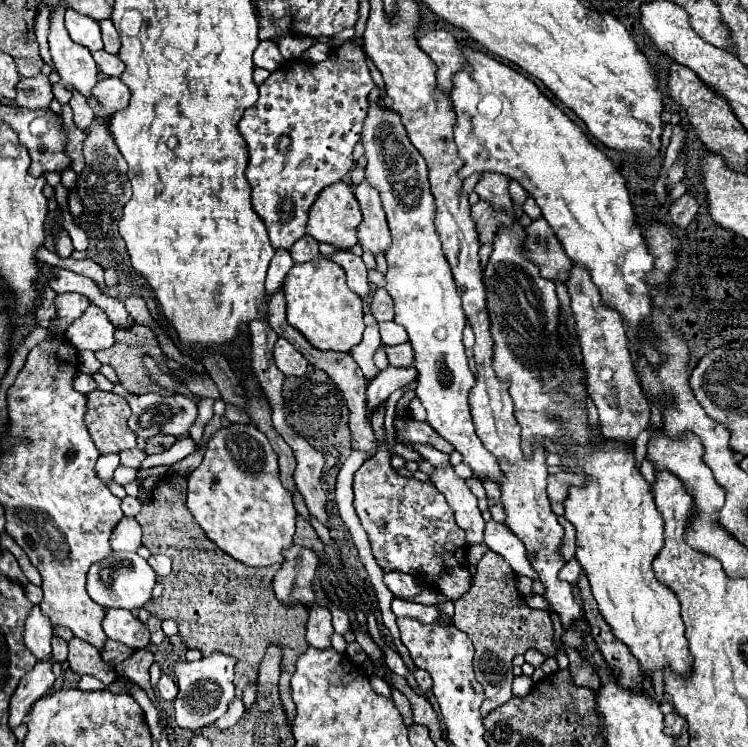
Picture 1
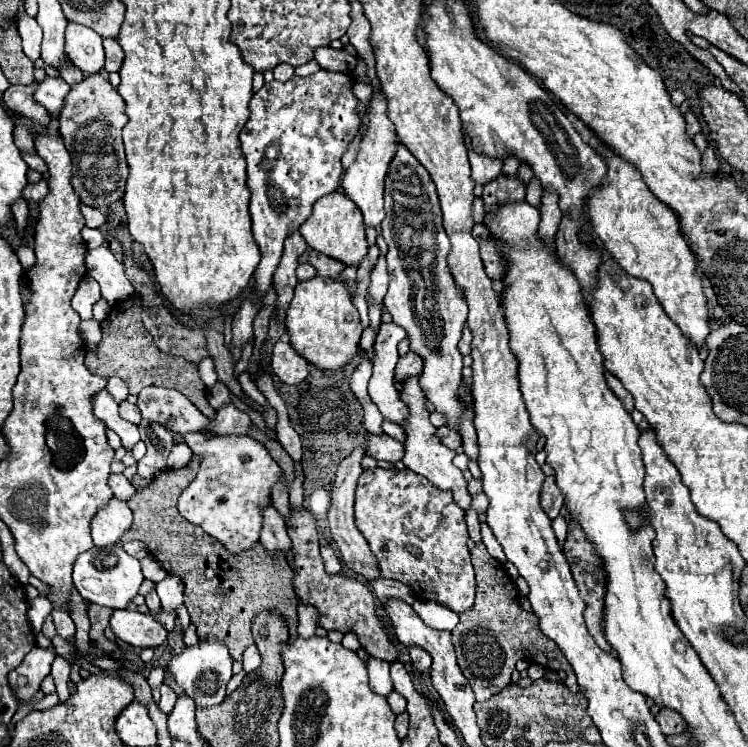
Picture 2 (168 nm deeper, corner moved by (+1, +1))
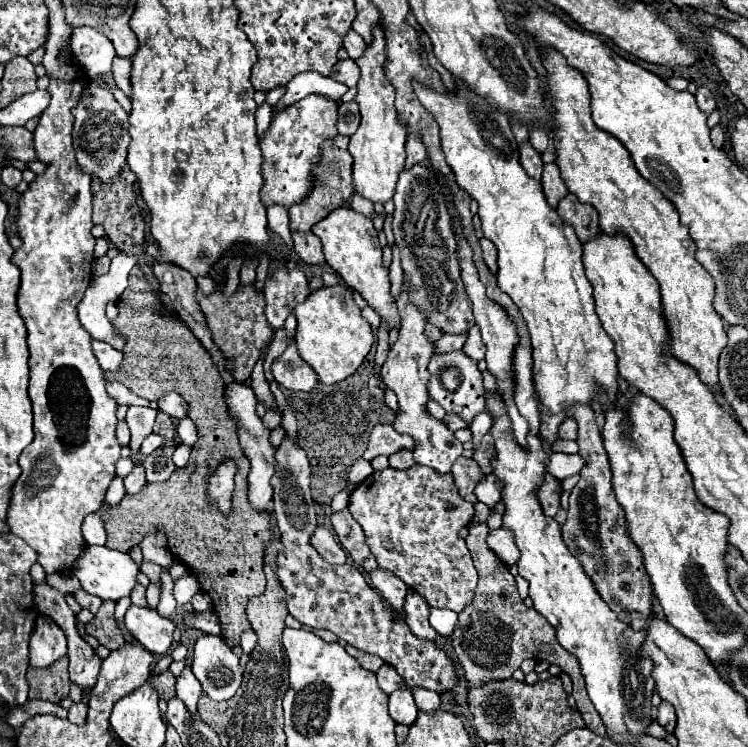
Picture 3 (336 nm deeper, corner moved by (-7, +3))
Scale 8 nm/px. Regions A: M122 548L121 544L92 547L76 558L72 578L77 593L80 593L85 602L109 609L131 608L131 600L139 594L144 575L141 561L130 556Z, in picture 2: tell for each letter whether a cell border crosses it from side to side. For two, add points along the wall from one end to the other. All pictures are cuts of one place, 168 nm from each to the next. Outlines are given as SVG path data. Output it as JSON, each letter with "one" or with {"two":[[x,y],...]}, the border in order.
{"A":"one"}

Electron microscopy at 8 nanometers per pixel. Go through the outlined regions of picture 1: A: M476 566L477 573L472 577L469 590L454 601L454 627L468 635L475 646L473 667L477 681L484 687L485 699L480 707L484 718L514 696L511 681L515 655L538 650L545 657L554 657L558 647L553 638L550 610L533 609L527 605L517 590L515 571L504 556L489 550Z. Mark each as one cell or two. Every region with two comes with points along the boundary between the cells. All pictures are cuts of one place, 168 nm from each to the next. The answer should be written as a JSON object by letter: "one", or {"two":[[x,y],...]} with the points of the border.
{"A":"one"}

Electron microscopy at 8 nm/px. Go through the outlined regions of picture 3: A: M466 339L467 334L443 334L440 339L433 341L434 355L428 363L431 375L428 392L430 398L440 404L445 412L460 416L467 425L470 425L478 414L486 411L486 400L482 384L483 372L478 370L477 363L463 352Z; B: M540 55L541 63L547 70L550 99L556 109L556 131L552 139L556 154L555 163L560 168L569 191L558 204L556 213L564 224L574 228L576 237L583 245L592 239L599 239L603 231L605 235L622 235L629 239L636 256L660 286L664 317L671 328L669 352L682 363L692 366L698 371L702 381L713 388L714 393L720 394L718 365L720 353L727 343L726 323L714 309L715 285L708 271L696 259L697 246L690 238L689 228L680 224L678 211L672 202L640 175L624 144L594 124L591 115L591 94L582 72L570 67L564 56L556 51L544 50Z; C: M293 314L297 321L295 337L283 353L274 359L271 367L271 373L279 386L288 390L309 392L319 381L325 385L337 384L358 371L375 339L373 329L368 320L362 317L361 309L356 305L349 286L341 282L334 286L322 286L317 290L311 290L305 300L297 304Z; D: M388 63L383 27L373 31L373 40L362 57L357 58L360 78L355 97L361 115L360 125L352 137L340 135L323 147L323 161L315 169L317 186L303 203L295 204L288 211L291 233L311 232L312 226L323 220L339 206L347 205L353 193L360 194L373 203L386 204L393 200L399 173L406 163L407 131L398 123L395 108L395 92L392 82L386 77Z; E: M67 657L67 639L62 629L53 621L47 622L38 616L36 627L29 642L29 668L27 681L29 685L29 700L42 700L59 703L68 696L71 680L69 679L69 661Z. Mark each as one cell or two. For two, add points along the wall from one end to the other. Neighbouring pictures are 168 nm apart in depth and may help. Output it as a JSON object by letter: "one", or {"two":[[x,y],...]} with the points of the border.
{"A":{"two":[[462,350],[453,350],[448,353],[434,355]]},"B":{"two":[[569,193],[583,203],[588,203],[596,210],[599,226],[603,230]]},"C":{"two":[[294,340],[299,355],[315,372],[319,380]]},"D":{"two":[[349,137],[348,151],[352,159],[351,182],[355,192]]},"E":{"two":[[65,659],[59,659],[50,667],[41,670],[29,668]]}}

